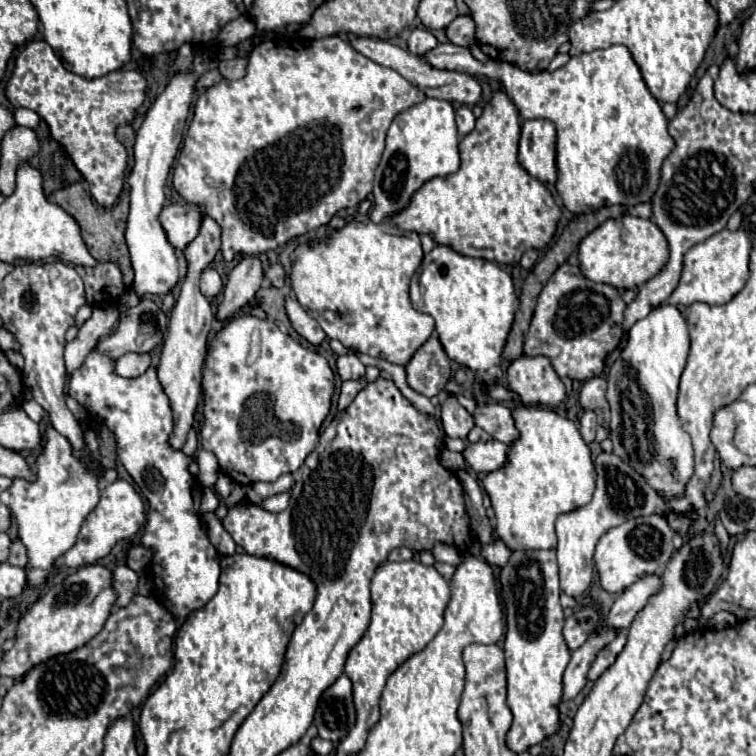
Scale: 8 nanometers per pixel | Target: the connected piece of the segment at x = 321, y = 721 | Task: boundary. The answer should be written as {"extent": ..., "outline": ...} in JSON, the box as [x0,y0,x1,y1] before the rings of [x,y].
{"extent":[315,675,355,743],"outline":[[[341,675],[319,699],[315,721],[319,737],[339,743],[355,725],[355,707],[351,697],[351,681]]]}

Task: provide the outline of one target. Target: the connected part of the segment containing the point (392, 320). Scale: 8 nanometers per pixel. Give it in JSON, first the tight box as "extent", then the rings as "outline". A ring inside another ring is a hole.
{"extent":[289,199,435,365],"outline":[[[366,199],[345,227],[307,239],[293,249],[289,273],[291,289],[309,315],[317,319],[329,339],[337,339],[345,347],[359,349],[365,355],[381,357],[395,365],[405,365],[435,329],[433,317],[417,313],[409,303],[409,281],[423,259],[421,241],[415,231],[405,231],[391,223],[373,223],[368,215],[371,206],[372,202]]]}

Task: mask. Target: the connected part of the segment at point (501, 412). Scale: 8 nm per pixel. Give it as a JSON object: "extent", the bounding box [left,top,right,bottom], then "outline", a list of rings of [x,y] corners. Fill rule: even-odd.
{"extent":[473,403,519,445],"outline":[[[487,403],[487,405],[477,407],[473,417],[481,429],[485,429],[493,439],[505,445],[513,445],[519,439],[519,431],[515,427],[511,409],[499,403]]]}

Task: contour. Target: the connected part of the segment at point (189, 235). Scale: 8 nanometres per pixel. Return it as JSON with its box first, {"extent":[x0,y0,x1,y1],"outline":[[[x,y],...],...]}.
{"extent":[161,201,207,251],"outline":[[[183,201],[183,203],[173,203],[163,209],[161,225],[171,245],[183,251],[199,235],[199,229],[205,217],[207,213],[203,207]]]}

